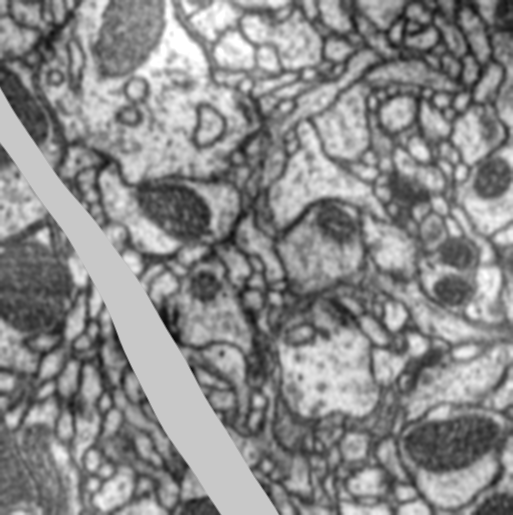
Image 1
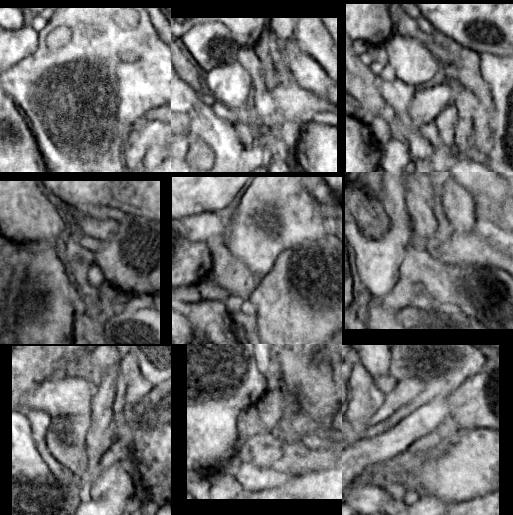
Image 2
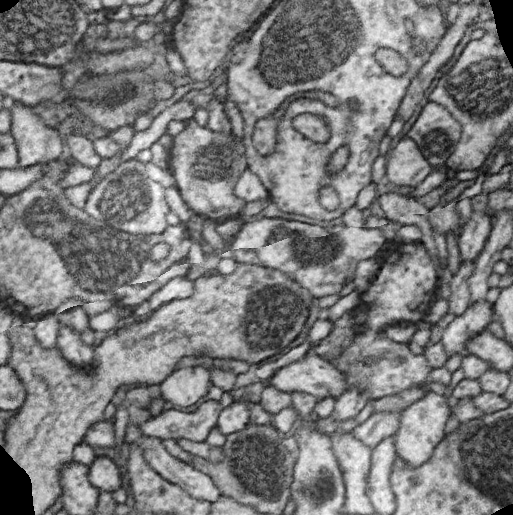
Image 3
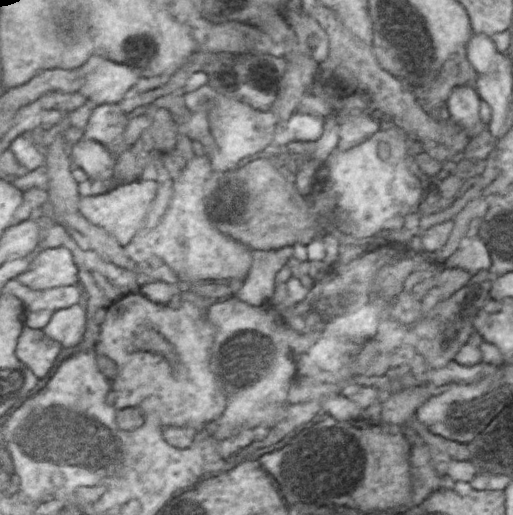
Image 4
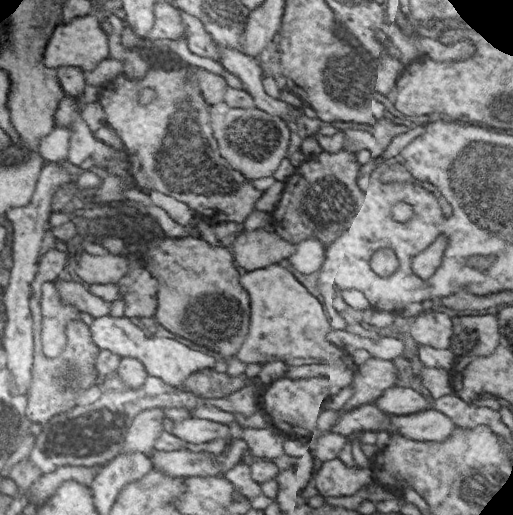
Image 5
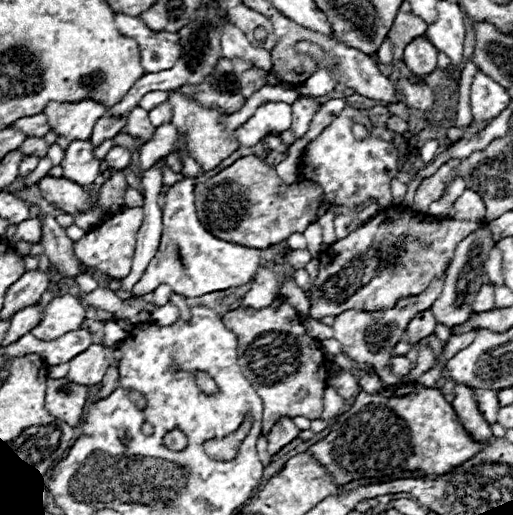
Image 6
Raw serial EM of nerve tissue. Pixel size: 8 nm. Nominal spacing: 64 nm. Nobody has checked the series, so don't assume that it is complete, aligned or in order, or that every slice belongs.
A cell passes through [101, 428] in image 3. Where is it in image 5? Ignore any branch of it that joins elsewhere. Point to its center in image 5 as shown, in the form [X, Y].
[29, 225]

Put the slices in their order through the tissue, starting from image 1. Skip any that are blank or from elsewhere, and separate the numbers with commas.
1, 4, 6, 5, 2, 3

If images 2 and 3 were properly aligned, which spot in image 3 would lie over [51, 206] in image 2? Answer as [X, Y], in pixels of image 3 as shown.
[218, 59]

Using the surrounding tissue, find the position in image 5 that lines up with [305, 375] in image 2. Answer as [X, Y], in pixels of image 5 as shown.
[124, 226]

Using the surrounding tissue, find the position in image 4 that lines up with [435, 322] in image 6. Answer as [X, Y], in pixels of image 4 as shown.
[414, 362]

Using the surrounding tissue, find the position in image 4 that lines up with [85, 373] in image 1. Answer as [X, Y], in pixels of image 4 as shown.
[390, 387]

